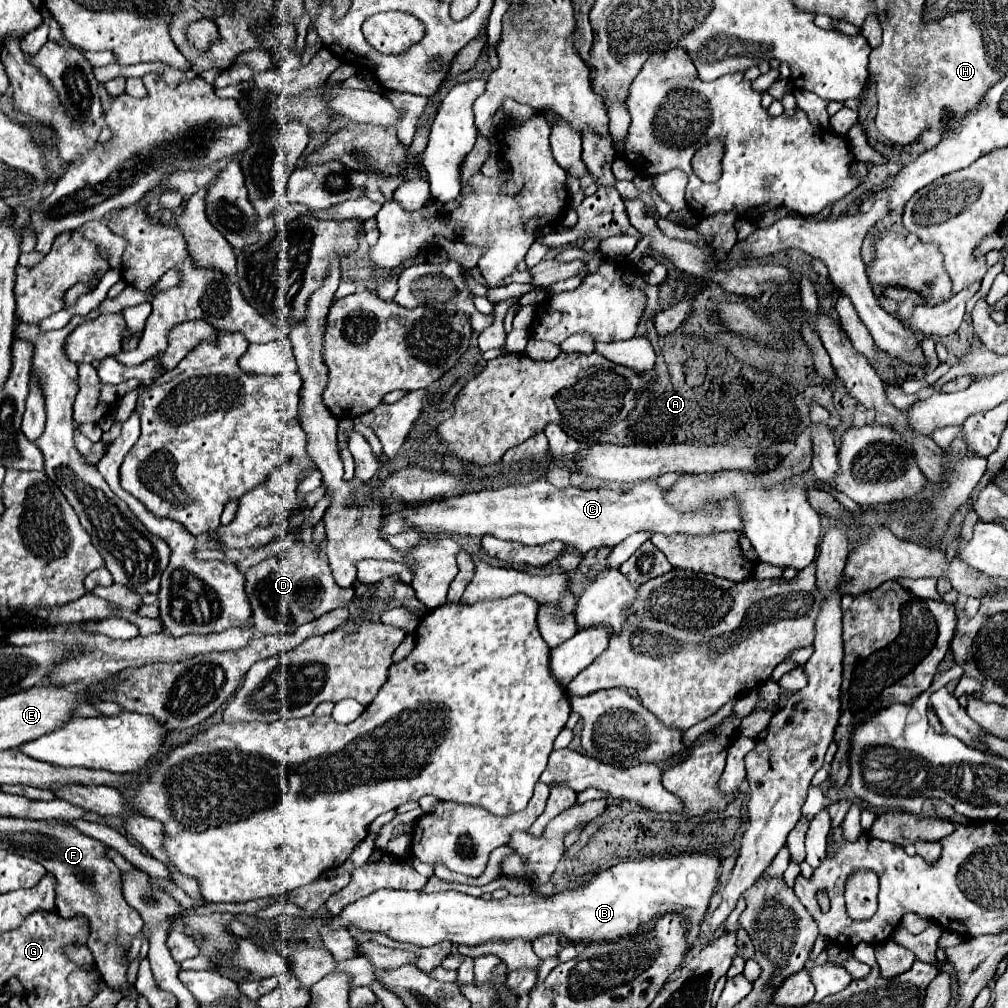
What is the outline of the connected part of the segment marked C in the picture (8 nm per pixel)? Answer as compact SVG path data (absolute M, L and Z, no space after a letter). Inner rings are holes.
M643 479L633 483L619 483L619 487L599 489L557 489L549 481L533 481L525 487L485 489L477 493L459 493L437 503L421 505L415 509L403 509L387 517L383 531L401 533L411 527L425 533L465 533L465 535L495 535L523 545L543 545L549 541L563 541L567 547L581 551L583 555L593 547L615 547L629 535L639 531L661 535L713 535L725 531L743 533L741 507L735 497L721 503L705 503L695 513L679 513L665 499L667 489L661 489L657 479Z

